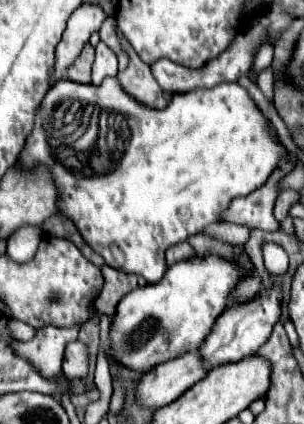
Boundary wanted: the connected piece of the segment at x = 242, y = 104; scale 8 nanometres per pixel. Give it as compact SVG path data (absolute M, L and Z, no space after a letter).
M105 79L99 87L95 85L81 85L75 81L59 81L55 87L51 87L45 95L45 99L41 101L41 107L37 109L37 117L35 117L35 127L31 133L31 139L27 139L25 149L19 155L19 161L25 163L27 167L31 167L33 163L45 163L51 173L53 179L57 181L57 189L61 189L61 197L59 197L59 215L71 219L77 229L81 231L83 239L87 241L87 245L99 253L105 263L113 269L119 269L123 273L135 273L147 279L147 283L155 283L163 277L167 265L165 265L165 249L185 241L187 237L203 231L205 227L209 227L211 223L219 221L219 215L229 207L231 199L239 197L239 195L247 195L251 191L255 191L257 187L265 185L265 179L271 177L271 173L279 167L279 161L287 157L287 149L283 143L279 143L273 135L271 135L271 127L269 127L269 119L257 109L255 101L249 97L247 89L241 87L239 83L221 83L213 89L197 89L191 93L183 93L183 95L173 95L169 105L165 109L149 109L137 101L133 101L131 95L127 95L121 85L117 83L117 79Z

